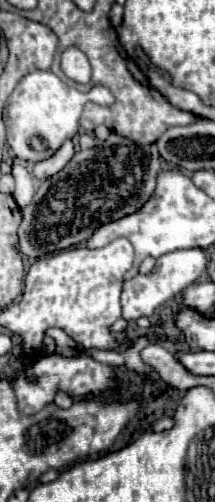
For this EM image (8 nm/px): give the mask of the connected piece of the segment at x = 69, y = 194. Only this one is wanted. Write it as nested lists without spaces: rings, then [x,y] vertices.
[[[110,133],[110,137],[94,149],[78,151],[58,175],[40,183],[32,203],[22,211],[22,225],[18,229],[20,253],[30,259],[38,259],[44,253],[54,253],[60,249],[68,249],[70,245],[84,243],[102,223],[108,223],[110,219],[120,219],[122,215],[128,215],[130,211],[142,207],[142,203],[152,195],[156,187],[158,169],[160,155],[154,145],[138,145],[130,139],[122,139],[116,133]]]

